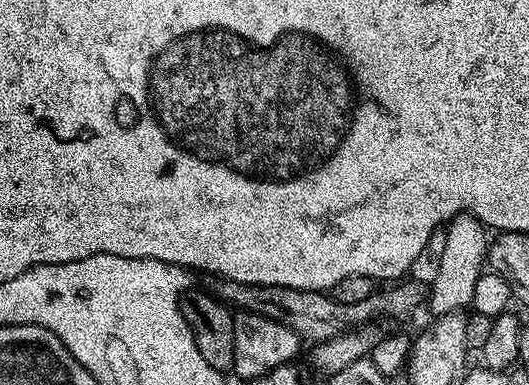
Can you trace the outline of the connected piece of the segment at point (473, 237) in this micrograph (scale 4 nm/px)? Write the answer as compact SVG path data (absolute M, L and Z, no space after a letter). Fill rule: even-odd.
M462 214L450 220L444 232L445 241L441 244L441 257L437 260L437 273L433 276L433 288L431 284L427 292L427 309L429 308L430 312L428 315L433 318L460 312L472 305L475 284L487 268L491 243L491 236L485 225L468 214Z

